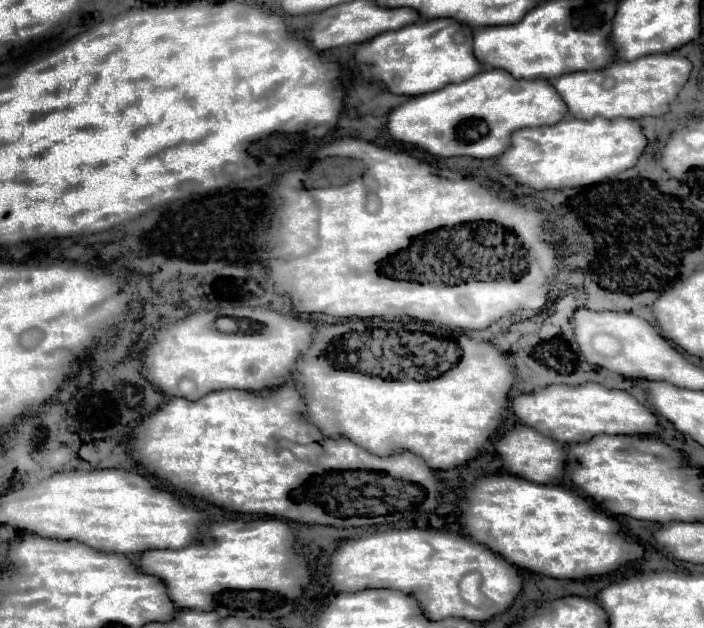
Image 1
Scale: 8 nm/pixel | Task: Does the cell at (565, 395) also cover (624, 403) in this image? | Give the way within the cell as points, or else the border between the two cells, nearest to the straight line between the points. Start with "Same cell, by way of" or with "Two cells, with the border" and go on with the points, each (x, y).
Same cell, by way of (621, 401)

